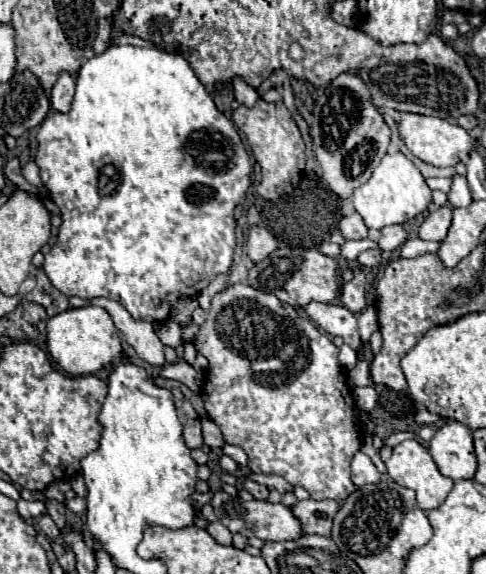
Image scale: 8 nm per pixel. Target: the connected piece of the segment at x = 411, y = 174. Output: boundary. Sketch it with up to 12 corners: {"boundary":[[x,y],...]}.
{"boundary":[[402,152],[386,154],[352,202],[368,228],[404,224],[432,202]]}

